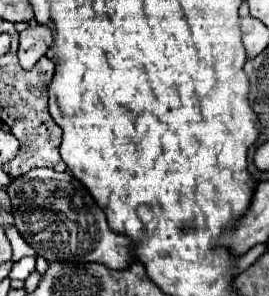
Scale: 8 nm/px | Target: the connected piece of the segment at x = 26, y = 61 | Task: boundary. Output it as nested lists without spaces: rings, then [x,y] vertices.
[[[34,24],[28,30],[20,32],[20,48],[18,48],[20,66],[24,70],[34,68],[34,64],[46,54],[50,44],[52,44],[52,30],[48,26]]]

